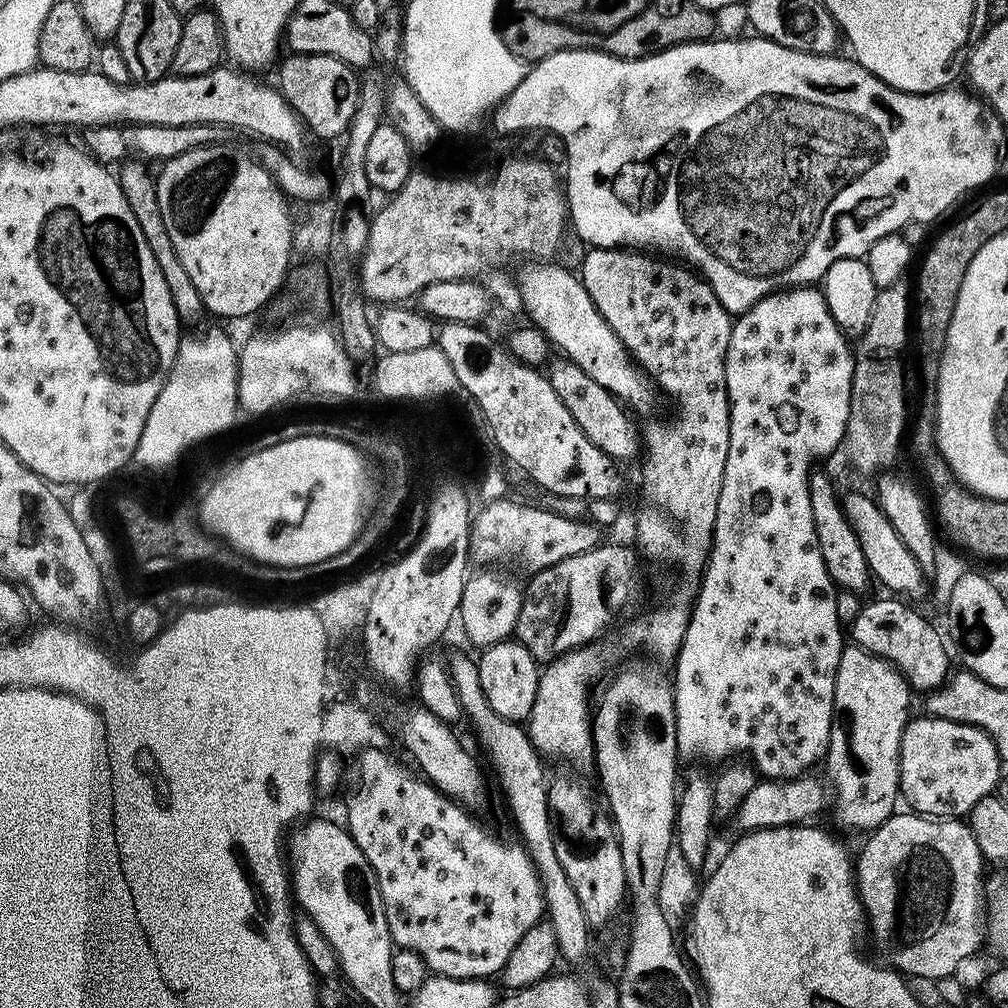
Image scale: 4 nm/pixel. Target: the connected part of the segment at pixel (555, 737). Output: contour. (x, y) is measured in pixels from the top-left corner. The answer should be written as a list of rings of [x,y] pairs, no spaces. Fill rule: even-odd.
[[[576,647],[539,673],[536,707],[530,717],[530,737],[536,750],[545,757],[565,756],[568,760],[576,760],[581,756],[584,760],[593,759],[593,717],[590,715],[590,704],[588,708],[588,683],[595,676],[602,675],[604,664],[612,660],[610,653],[594,647]]]

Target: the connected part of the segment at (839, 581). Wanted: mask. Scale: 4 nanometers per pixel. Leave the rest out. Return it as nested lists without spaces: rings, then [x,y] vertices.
[[[813,471],[809,478],[810,504],[816,523],[818,546],[822,550],[822,558],[826,562],[826,570],[832,575],[833,581],[841,589],[848,589],[859,594],[866,593],[868,583],[873,583],[874,577],[868,568],[866,554],[860,545],[860,536],[852,528],[852,523],[845,516],[841,497],[836,497],[836,488],[832,480],[824,472]]]

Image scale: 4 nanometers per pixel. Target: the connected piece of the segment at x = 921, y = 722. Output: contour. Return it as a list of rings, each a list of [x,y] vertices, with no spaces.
[[[921,714],[920,717],[909,719],[907,726],[904,728],[904,734],[902,736],[902,746],[900,747],[900,791],[903,799],[908,799],[913,804],[911,807],[915,809],[917,813],[931,816],[933,818],[964,818],[968,813],[974,810],[974,806],[978,806],[978,802],[982,802],[982,798],[993,795],[997,791],[997,784],[1002,777],[1002,761],[1000,759],[1000,751],[996,748],[995,741],[988,735],[987,732],[983,732],[981,728],[976,728],[973,724],[959,724],[953,720],[943,720],[937,716],[929,716],[927,714]]]

